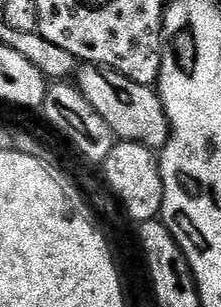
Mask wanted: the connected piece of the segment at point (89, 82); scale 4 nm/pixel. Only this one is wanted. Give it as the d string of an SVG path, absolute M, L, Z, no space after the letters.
M93 63L84 64L76 72L75 83L81 88L83 97L91 101L91 109L95 109L95 113L99 113L103 121L107 121L107 125L118 140L147 145L154 149L164 147L169 139L169 122L161 104L161 97L154 88L139 85L123 77L123 73L115 73L105 67L96 67Z

